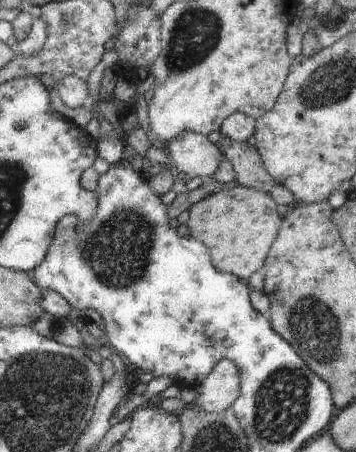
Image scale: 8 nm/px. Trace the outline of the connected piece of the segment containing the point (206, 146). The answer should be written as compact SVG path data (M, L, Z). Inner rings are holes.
M195 131L183 133L169 143L168 154L174 161L175 166L181 171L186 179L197 178L201 176L205 180L215 180L213 176L219 172L221 162L225 160L224 151L218 143L211 142L209 135L204 135Z

